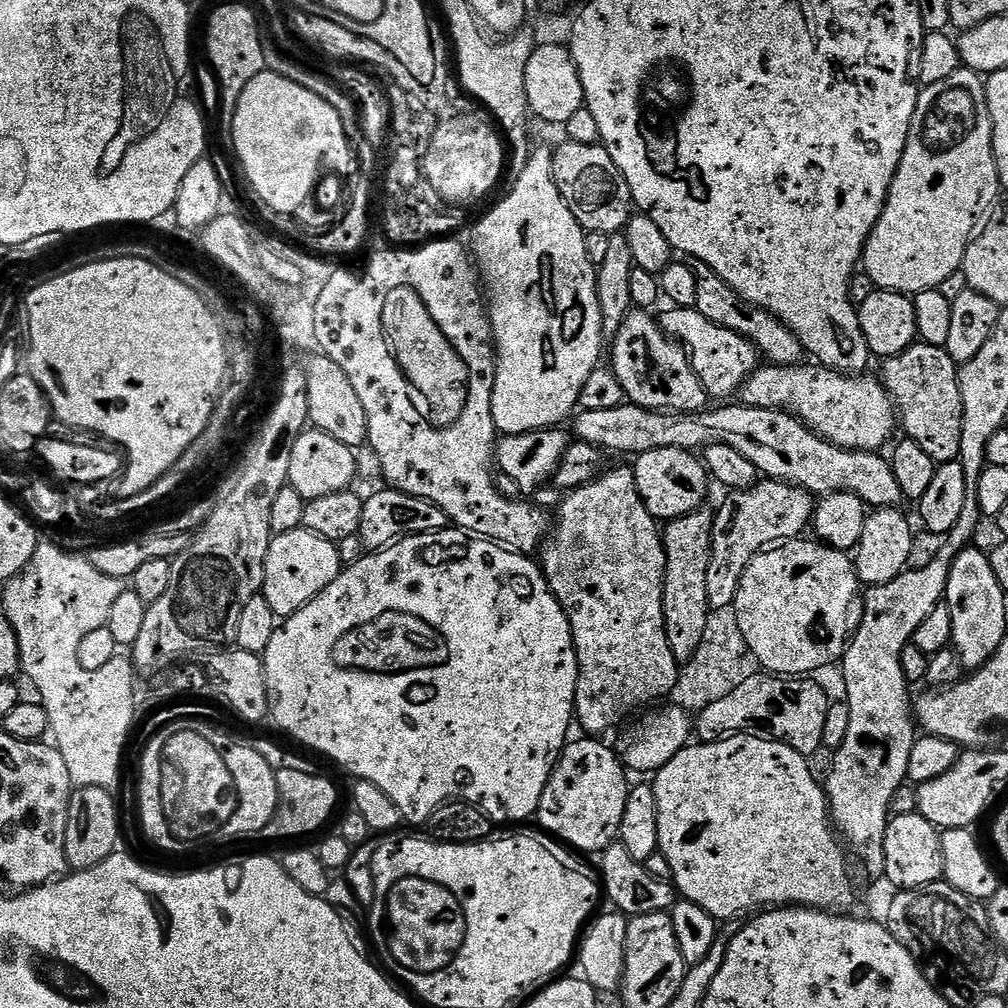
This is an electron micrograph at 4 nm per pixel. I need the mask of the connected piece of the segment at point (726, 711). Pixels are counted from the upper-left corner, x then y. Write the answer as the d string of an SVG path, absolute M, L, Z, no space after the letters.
M775 674L752 676L726 698L711 702L698 712L695 735L701 741L711 742L721 734L755 734L790 746L803 756L815 757L815 752L824 748L822 729L826 726L830 697L812 680L815 679Z

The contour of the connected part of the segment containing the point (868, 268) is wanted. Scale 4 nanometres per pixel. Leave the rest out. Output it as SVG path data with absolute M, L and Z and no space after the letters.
M962 66L943 82L925 84L920 89L900 165L892 179L882 214L864 244L862 272L864 268L865 274L876 283L873 285L885 292L915 294L939 289L944 286L940 284L961 271L968 243L985 217L997 207L1000 195L1000 175L992 149L988 89L981 73Z

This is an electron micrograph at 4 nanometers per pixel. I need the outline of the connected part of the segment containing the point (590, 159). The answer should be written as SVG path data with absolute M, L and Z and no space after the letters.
M564 142L553 151L552 177L585 233L620 234L628 227L634 212L630 186L618 166L614 166L614 158L600 144Z

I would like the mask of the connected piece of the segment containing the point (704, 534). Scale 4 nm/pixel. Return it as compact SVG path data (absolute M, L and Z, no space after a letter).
M701 506L696 511L663 525L662 539L666 566L664 567L664 625L670 650L674 650L677 661L685 662L695 654L702 643L708 613L706 574L712 553L713 509Z

